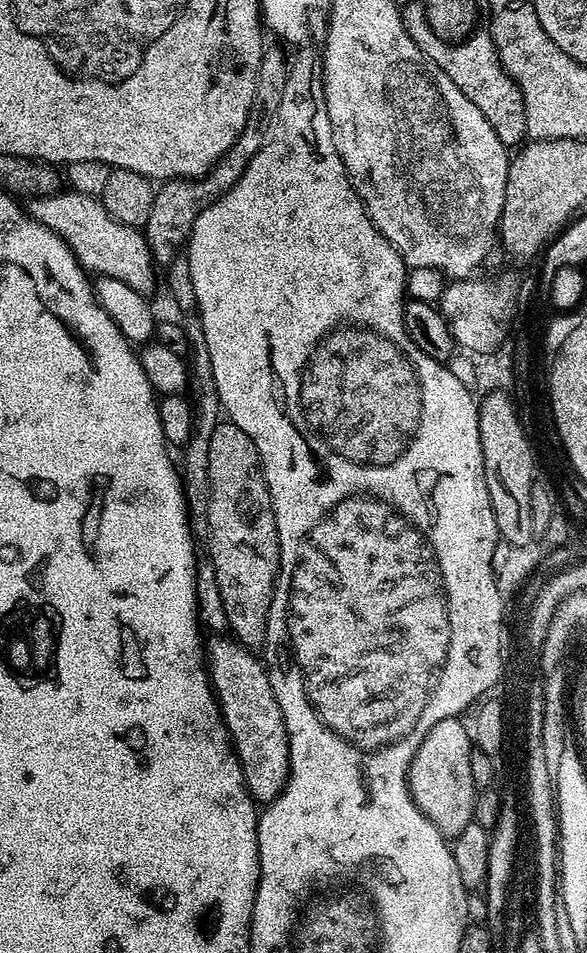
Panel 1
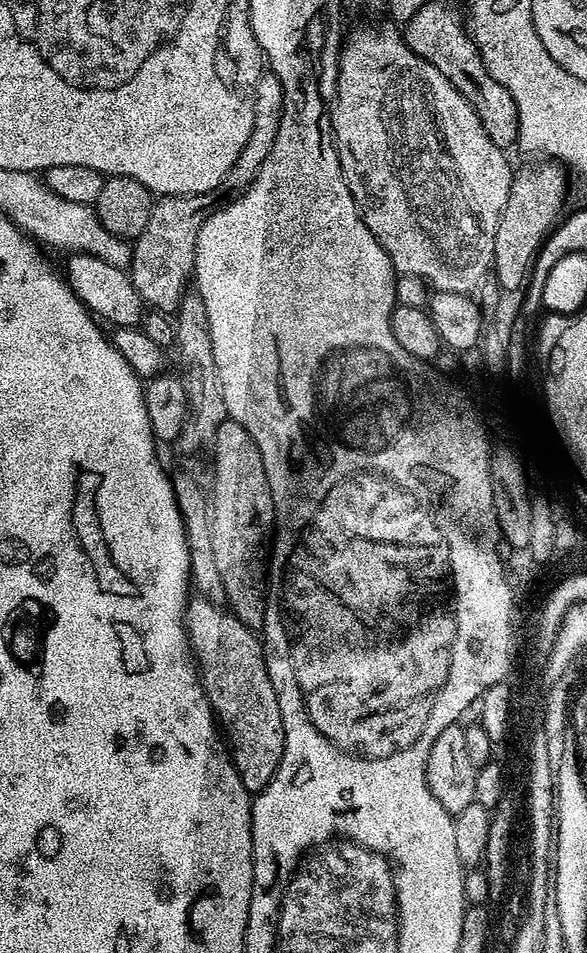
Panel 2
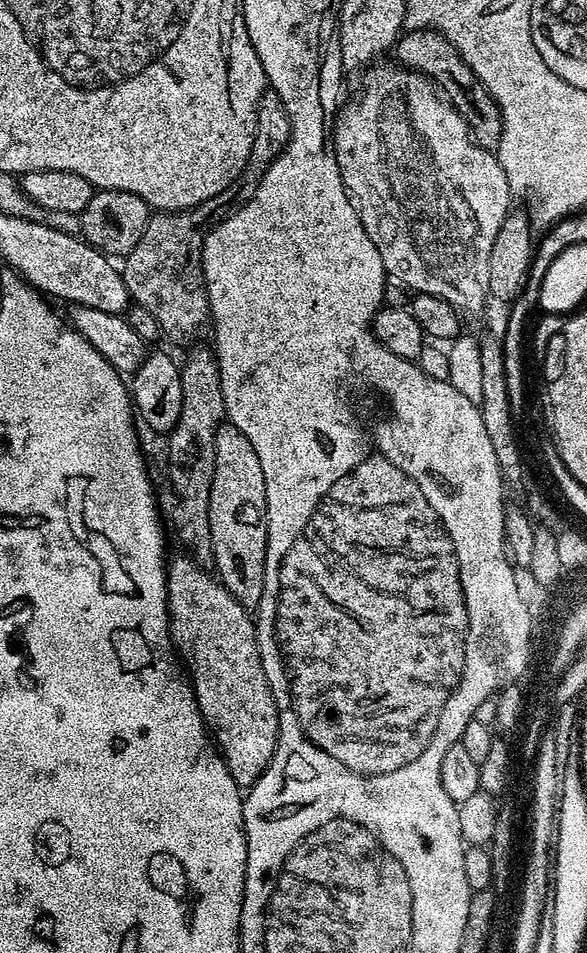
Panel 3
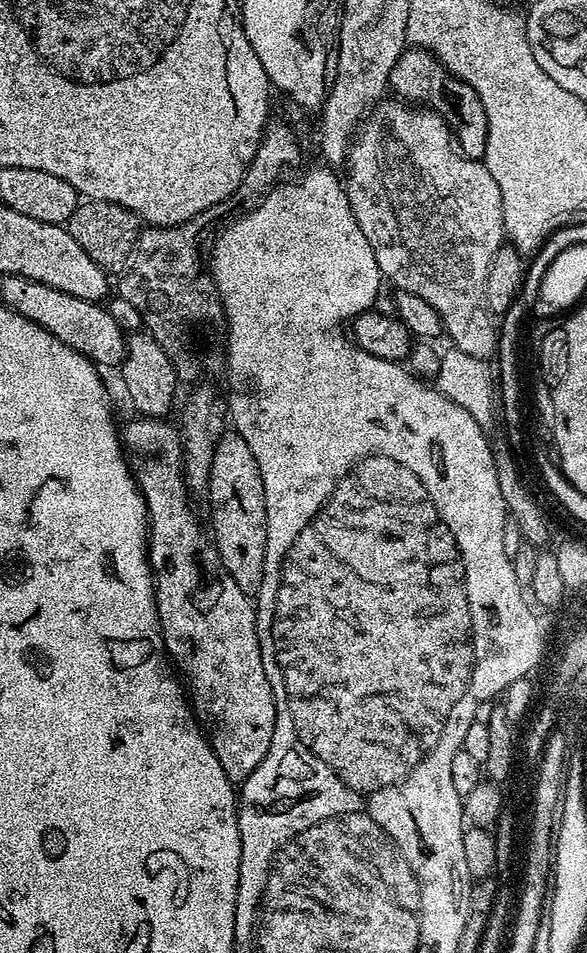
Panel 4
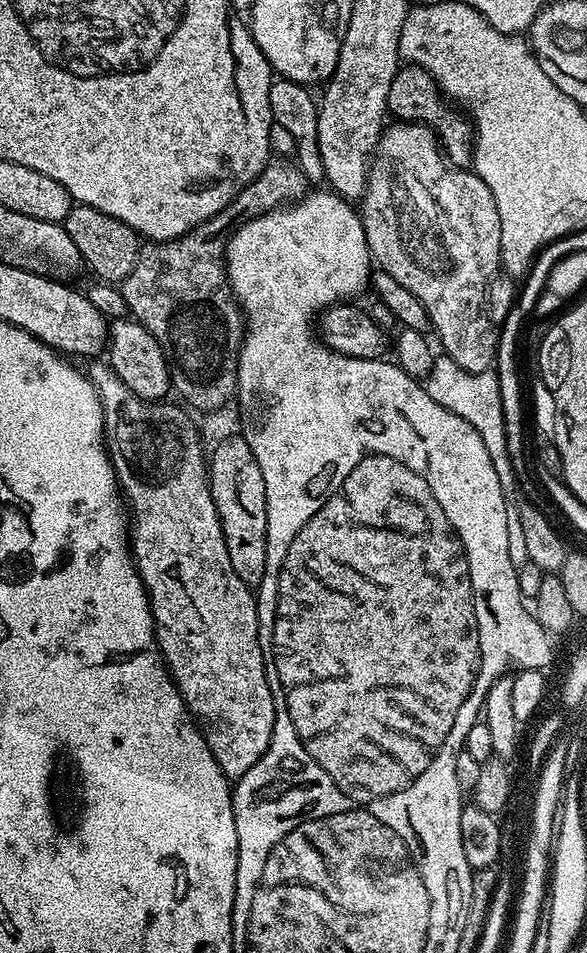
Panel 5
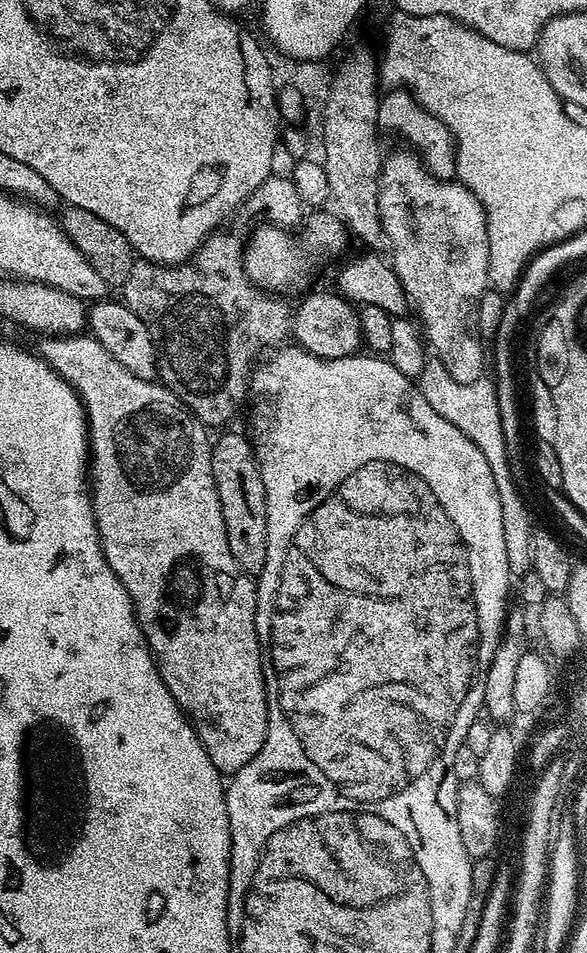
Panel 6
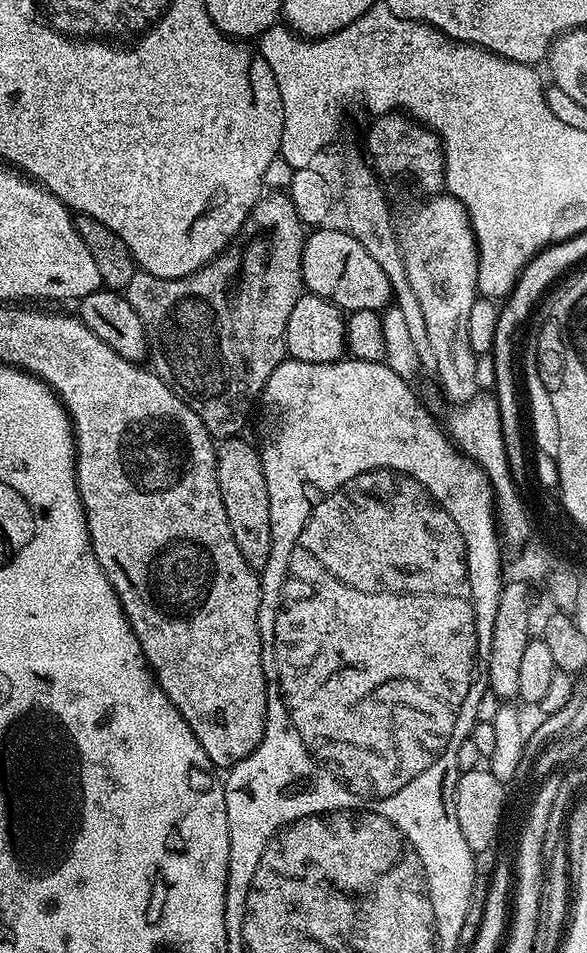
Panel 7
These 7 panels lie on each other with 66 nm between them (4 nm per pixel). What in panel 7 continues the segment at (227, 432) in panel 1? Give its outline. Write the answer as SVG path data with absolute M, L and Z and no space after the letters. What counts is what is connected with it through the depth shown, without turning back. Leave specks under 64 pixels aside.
M231 436L216 444L218 490L222 490L222 506L226 506L226 518L230 522L230 534L234 534L234 546L238 546L238 554L246 558L253 570L262 570L272 549L270 494L266 494L266 478L262 474L257 445L244 439Z

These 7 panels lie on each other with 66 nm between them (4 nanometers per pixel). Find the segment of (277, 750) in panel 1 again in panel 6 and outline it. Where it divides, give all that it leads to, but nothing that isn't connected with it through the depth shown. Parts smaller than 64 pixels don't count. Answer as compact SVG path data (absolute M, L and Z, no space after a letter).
M91 334L78 336L49 336L39 341L38 355L47 362L59 376L72 387L84 404L84 413L88 415L88 439L90 441L90 491L92 509L96 512L96 525L100 535L100 545L104 551L106 562L110 566L130 594L132 605L136 611L136 621L140 624L142 634L146 638L152 657L156 660L156 669L160 672L162 682L166 682L166 690L178 702L184 715L198 734L206 754L210 754L210 762L221 774L234 774L262 750L262 742L266 742L268 733L268 701L270 689L264 680L264 662L260 655L260 640L256 637L256 585L257 581L249 573L242 571L238 562L234 562L234 554L230 554L230 542L226 538L226 522L222 518L222 502L218 498L218 490L214 482L212 469L213 441L208 440L209 429L197 416L185 406L173 392L156 380L134 378L126 366L118 366L118 362Z

